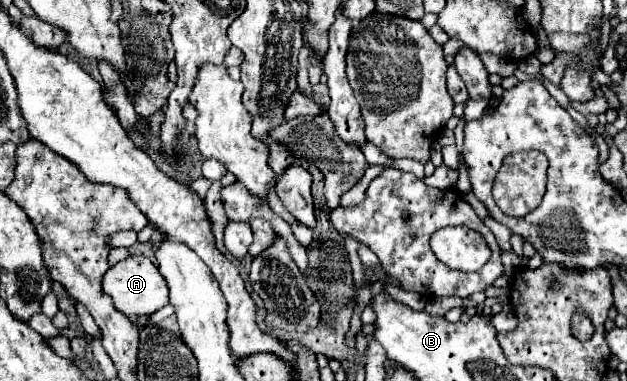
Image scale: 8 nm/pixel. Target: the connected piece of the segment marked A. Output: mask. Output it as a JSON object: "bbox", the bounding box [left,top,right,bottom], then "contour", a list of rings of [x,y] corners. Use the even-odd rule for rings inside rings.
{"bbox":[102,255,168,317],"contour":[[[132,255],[104,273],[102,289],[114,301],[114,307],[124,313],[126,317],[142,317],[152,315],[154,311],[162,309],[168,303],[168,285],[166,279],[160,275],[158,267],[144,255]]]}

